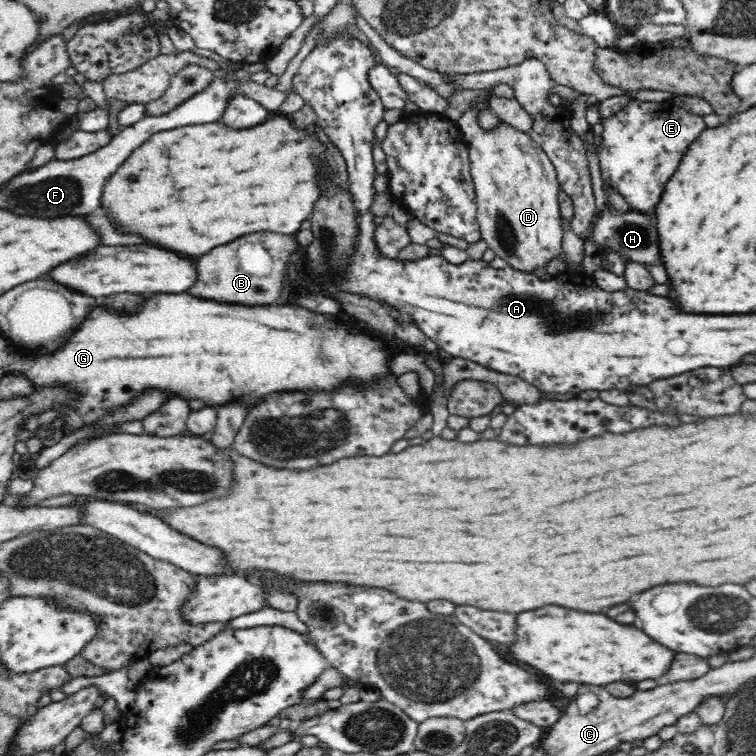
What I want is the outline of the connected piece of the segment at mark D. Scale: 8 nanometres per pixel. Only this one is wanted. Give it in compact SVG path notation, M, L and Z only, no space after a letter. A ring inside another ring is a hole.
M480 104L475 109L469 109L457 121L464 140L468 145L469 168L474 183L477 202L477 221L482 236L489 248L506 260L512 268L522 272L530 272L538 266L544 266L554 256L562 253L562 215L558 202L558 179L553 163L537 142L526 132L514 128L511 124L497 118L494 128L483 128L478 124L478 110L488 108L488 104Z

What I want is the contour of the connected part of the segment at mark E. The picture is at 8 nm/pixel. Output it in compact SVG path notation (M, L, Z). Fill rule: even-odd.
M674 101L665 102L632 102L623 110L603 118L602 139L599 144L600 168L605 184L610 184L616 192L620 192L630 208L640 212L650 212L656 208L666 183L678 170L690 145L707 129L702 116L688 112Z

